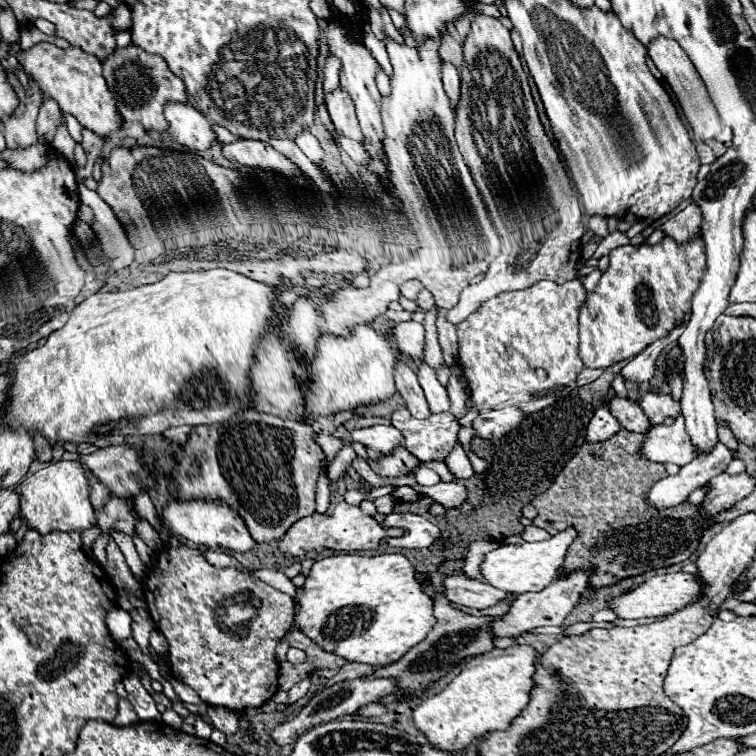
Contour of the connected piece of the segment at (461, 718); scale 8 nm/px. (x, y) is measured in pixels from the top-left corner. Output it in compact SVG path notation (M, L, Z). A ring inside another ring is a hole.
M519 643L473 657L439 695L427 697L419 703L413 711L417 729L425 733L433 747L445 751L461 751L489 731L507 729L509 723L529 705L531 691L537 685L533 671L537 671L535 663L539 663L539 657L541 655L535 647Z

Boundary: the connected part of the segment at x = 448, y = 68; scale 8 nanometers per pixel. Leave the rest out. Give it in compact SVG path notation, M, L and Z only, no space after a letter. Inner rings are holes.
M451 63L443 65L443 85L445 85L445 91L451 99L451 105L455 107L459 101L459 71Z

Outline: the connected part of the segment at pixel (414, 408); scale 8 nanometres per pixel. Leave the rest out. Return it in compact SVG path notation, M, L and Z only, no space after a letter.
M397 363L395 365L395 385L397 385L399 395L403 397L403 401L409 407L413 417L425 419L425 417L431 415L431 411L427 407L427 401L425 401L425 395L423 395L423 389L417 381L417 375L407 363Z

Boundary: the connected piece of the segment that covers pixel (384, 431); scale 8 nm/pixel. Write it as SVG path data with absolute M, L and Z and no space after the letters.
M373 425L373 427L365 427L365 429L355 429L351 431L353 441L371 447L375 451L379 451L381 455L391 453L395 447L399 447L403 443L403 435L399 429L395 429L393 425Z

